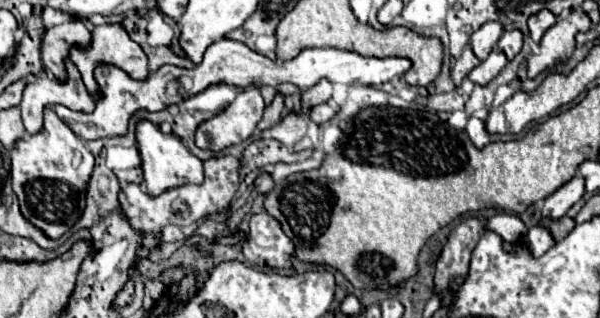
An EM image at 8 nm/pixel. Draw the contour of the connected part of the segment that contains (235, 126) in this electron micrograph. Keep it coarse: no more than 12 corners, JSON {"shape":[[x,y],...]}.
{"shape":[[249,87],[197,127],[199,149],[223,151],[255,133],[265,101]]}

